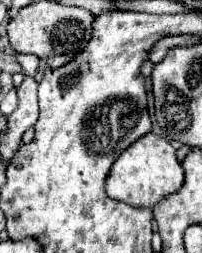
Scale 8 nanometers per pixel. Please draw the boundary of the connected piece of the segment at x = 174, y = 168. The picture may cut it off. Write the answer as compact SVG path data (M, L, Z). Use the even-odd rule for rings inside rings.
M147 133L139 137L133 145L129 145L113 163L105 179L105 191L111 199L127 201L129 205L147 209L153 209L161 197L165 197L167 193L175 193L181 185L183 185L183 167L175 157L173 145L165 137L155 133Z

